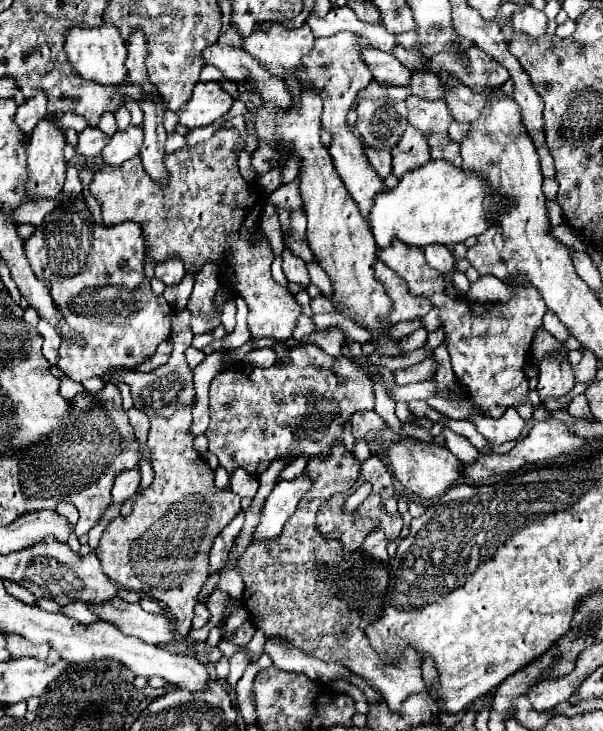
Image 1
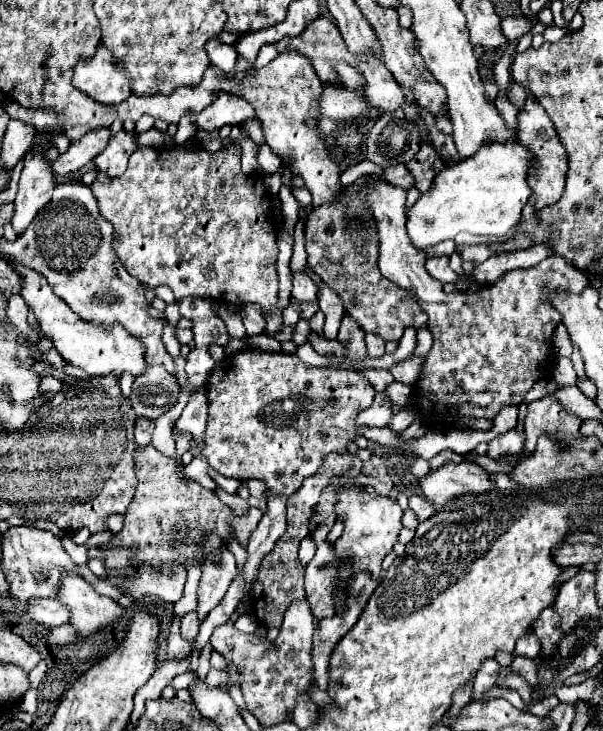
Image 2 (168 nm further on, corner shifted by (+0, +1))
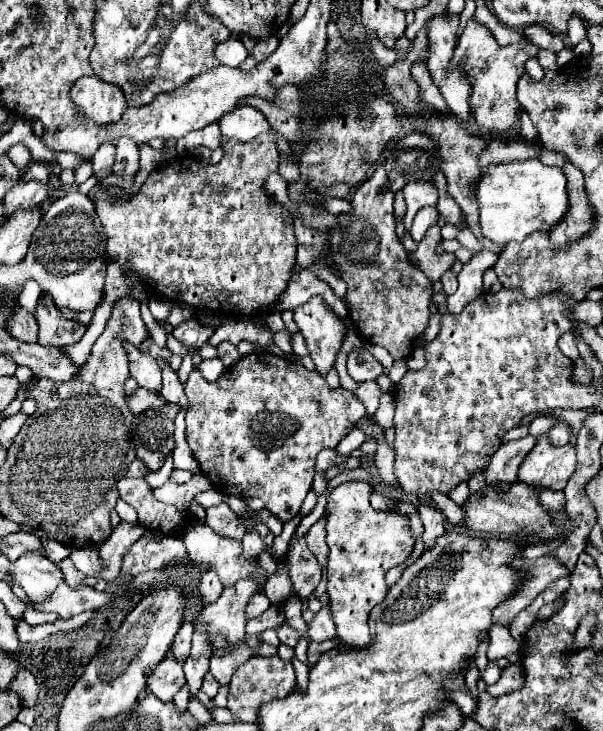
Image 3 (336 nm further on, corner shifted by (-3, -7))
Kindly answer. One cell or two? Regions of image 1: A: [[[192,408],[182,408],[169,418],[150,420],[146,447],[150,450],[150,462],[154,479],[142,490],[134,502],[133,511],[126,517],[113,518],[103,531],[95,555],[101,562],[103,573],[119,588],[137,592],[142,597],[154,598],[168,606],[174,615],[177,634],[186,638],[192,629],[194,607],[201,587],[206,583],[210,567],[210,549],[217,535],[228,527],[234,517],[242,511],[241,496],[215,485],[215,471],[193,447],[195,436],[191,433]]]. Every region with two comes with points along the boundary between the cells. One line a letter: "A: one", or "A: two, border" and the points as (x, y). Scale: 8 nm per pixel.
A: one

